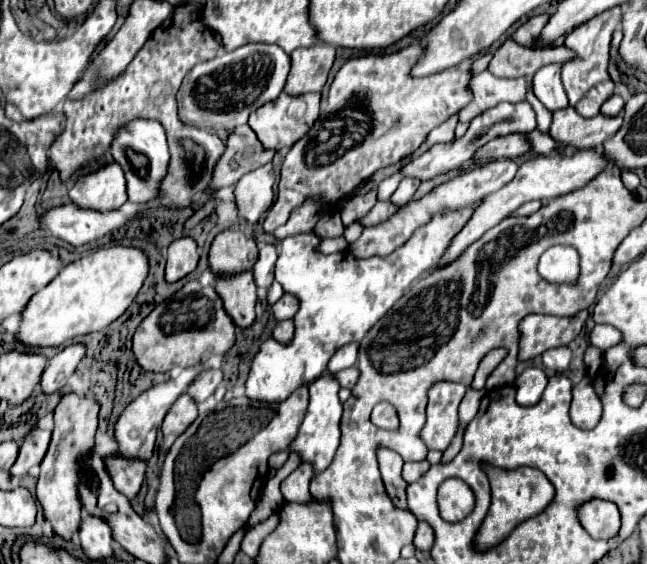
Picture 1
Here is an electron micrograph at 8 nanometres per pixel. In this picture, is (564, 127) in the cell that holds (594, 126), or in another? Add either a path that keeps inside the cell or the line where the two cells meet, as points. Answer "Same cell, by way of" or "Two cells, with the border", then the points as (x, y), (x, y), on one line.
Same cell, by way of (565, 135)

